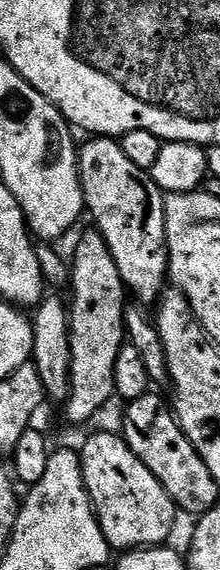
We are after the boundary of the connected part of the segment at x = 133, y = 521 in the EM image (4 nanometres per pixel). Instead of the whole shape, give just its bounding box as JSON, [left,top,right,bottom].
[79,431,179,552]

